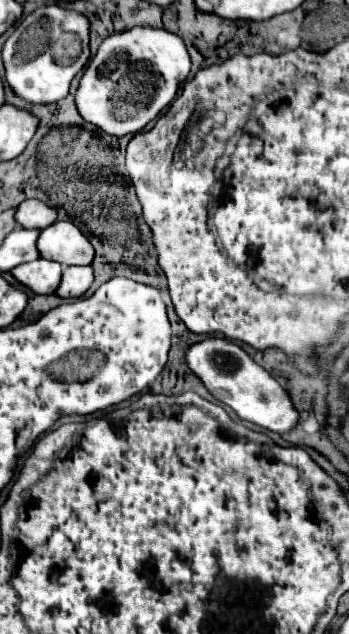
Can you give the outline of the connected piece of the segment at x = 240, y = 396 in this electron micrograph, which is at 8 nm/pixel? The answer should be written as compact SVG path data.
M209 336L209 338L205 338L205 340L201 340L201 342L193 344L193 346L189 346L189 348L185 350L185 356L183 356L183 358L185 358L187 368L205 384L205 388L207 388L219 402L223 402L225 406L229 406L231 410L235 410L235 414L237 414L241 420L247 420L247 422L251 422L251 424L255 424L255 426L261 426L261 428L271 430L271 432L277 432L277 434L285 434L285 432L289 432L293 426L297 426L297 422L299 422L299 412L297 412L297 408L293 406L289 394L279 386L279 382L277 382L265 368L261 368L259 364L255 364L253 358L251 358L243 348L239 348L237 344L233 344L231 340L219 338L219 336Z

